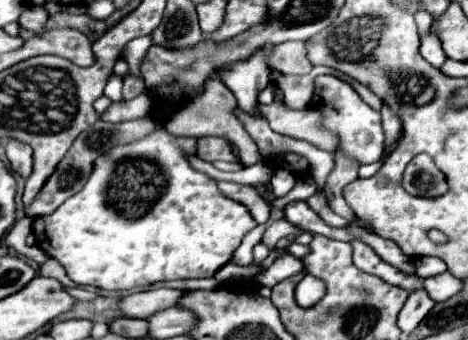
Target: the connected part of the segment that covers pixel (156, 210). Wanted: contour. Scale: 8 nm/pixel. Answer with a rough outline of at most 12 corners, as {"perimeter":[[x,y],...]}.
{"perimeter":[[165,129],[113,147],[37,243],[75,283],[213,277],[257,223]]}

